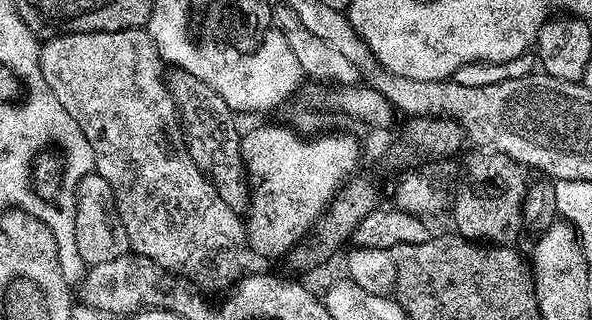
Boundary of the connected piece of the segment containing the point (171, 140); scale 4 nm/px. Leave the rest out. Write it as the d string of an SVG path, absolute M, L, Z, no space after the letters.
M140 27L123 29L122 31L81 31L73 38L58 39L57 43L50 43L50 48L45 52L44 57L45 74L47 74L46 84L48 90L53 93L63 108L70 113L82 130L82 137L91 143L91 148L95 153L96 174L105 178L107 185L115 193L117 202L117 215L121 218L123 229L127 229L127 237L132 254L142 255L159 265L163 265L167 270L174 271L177 275L184 275L194 281L205 283L218 283L222 289L228 288L230 284L241 278L247 256L247 227L242 216L231 209L231 205L223 202L223 197L215 189L215 185L195 165L191 153L185 144L185 129L181 125L181 114L177 111L176 101L169 91L167 82L167 64L162 59L155 41L149 36L148 30Z

